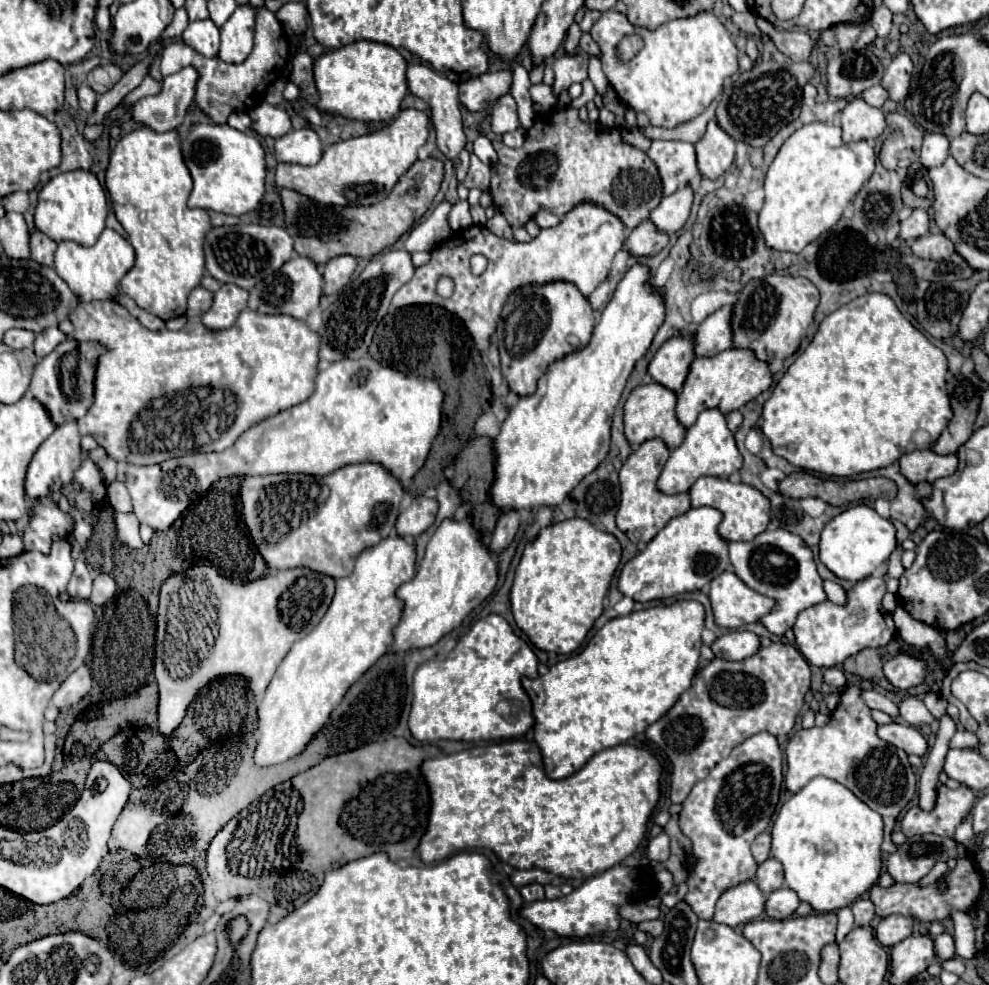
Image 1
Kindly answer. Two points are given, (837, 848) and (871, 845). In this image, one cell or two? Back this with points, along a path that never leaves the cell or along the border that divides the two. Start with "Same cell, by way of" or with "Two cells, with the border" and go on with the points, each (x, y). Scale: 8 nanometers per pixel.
Same cell, by way of (872, 851)

